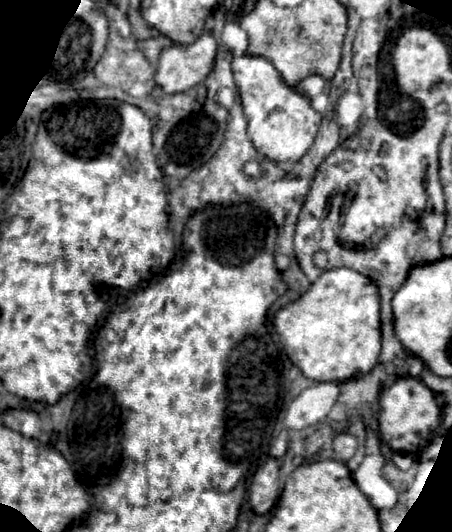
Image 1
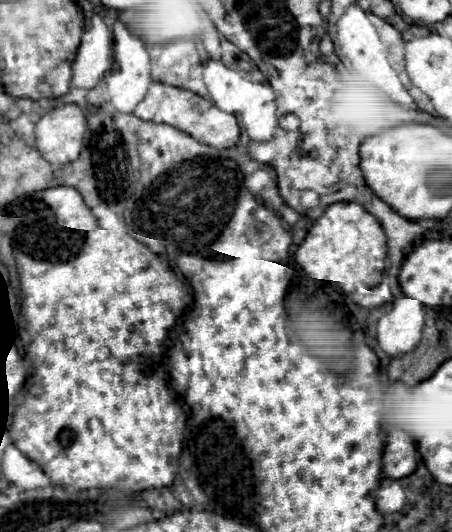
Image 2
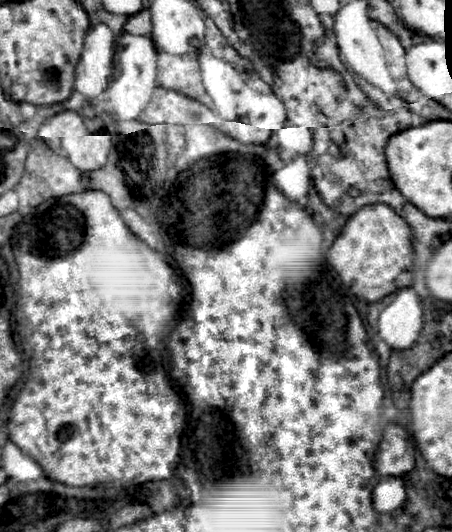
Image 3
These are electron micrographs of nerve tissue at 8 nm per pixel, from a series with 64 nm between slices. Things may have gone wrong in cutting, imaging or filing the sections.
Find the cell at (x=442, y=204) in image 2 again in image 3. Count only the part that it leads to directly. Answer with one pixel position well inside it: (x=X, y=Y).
(x=441, y=168)

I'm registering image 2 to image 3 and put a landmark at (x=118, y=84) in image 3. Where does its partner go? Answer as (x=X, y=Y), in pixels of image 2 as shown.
(x=116, y=80)

